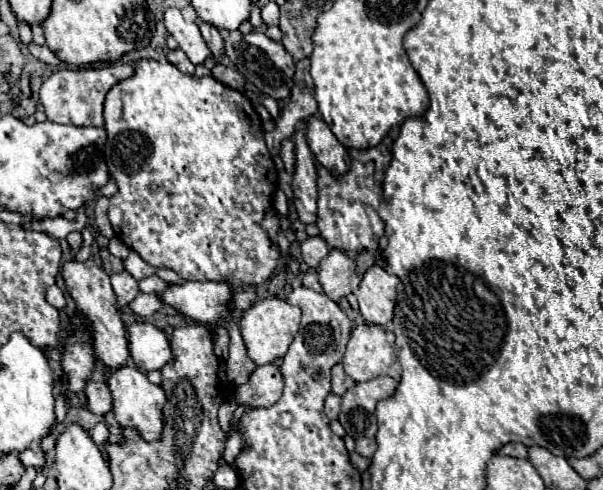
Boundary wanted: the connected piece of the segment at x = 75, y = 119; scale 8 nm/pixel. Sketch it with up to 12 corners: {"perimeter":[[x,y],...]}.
{"perimeter":[[59,69],[39,91],[49,121],[103,127],[107,91],[133,75]]}

